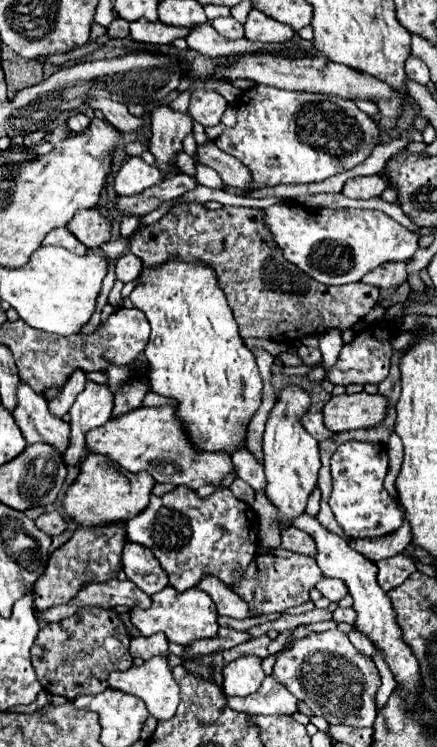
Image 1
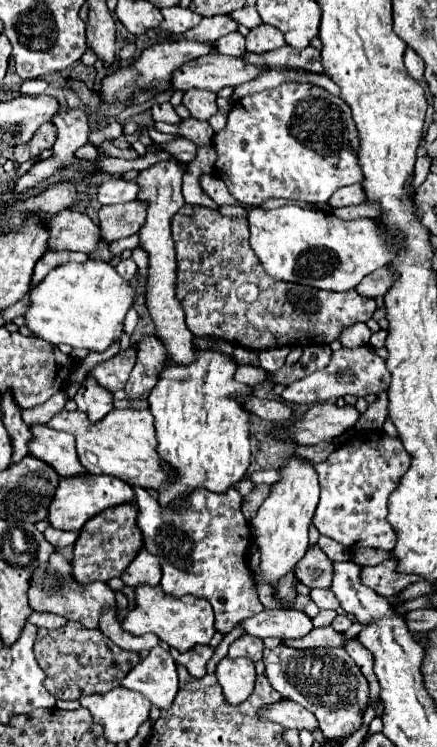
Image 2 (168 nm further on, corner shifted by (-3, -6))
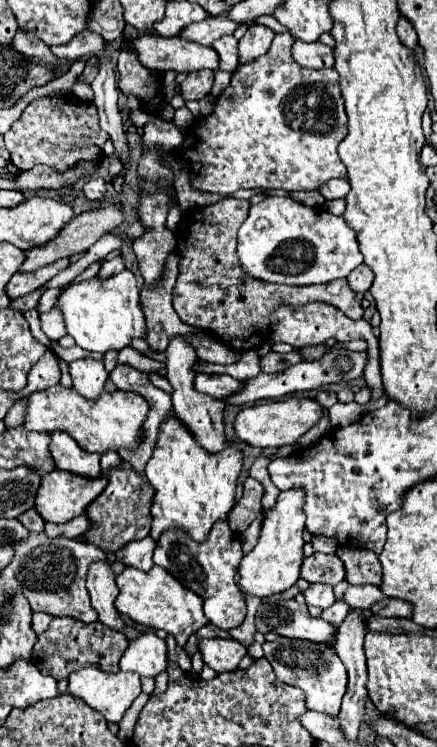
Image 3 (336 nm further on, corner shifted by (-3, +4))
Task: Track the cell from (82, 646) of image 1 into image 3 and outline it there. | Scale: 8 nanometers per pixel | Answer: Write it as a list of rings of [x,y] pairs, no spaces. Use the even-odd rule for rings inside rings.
[[[52,618],[48,630],[38,636],[34,650],[32,650],[32,662],[42,670],[42,674],[50,674],[56,680],[68,678],[72,672],[78,672],[80,668],[96,666],[104,672],[118,672],[120,658],[124,650],[128,648],[128,638],[122,632],[110,630],[102,626],[100,622],[84,624],[74,618]]]

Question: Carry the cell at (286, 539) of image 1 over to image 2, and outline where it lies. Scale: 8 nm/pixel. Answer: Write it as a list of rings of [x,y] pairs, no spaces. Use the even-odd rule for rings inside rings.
[[[318,546],[308,548],[296,566],[296,578],[308,588],[330,588],[332,572],[332,560]]]

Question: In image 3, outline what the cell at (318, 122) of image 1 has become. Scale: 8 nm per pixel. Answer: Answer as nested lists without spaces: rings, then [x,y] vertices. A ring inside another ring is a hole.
[[[288,32],[276,34],[270,50],[250,64],[234,70],[230,86],[216,100],[214,112],[195,121],[185,132],[182,146],[176,154],[190,165],[192,184],[204,192],[236,192],[254,188],[284,188],[284,190],[320,190],[332,178],[346,178],[346,166],[338,156],[338,144],[346,138],[348,116],[338,86],[338,72],[308,70],[294,64],[290,56]]]

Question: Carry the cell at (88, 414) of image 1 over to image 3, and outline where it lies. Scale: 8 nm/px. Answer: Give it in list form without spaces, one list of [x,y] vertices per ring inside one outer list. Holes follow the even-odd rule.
[[[94,358],[74,360],[70,364],[70,376],[74,382],[74,390],[86,400],[98,400],[108,380],[108,372],[104,364]]]

